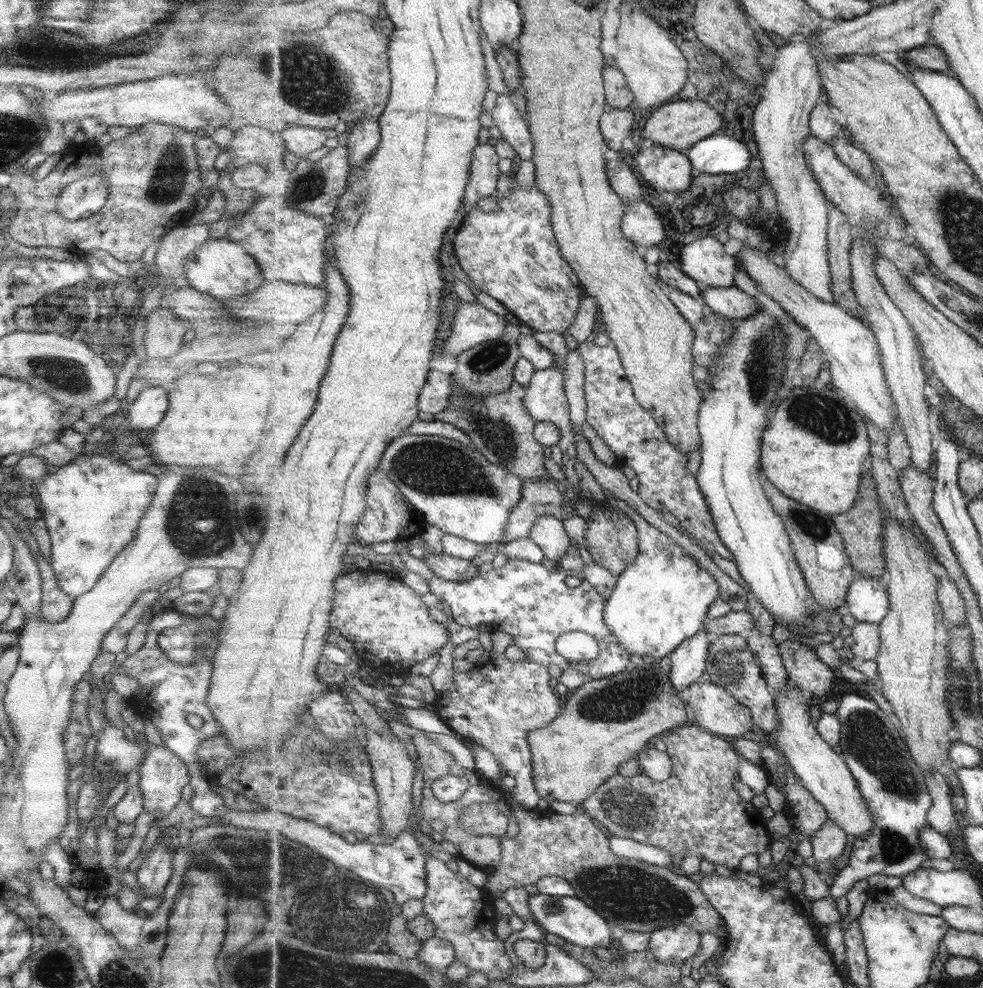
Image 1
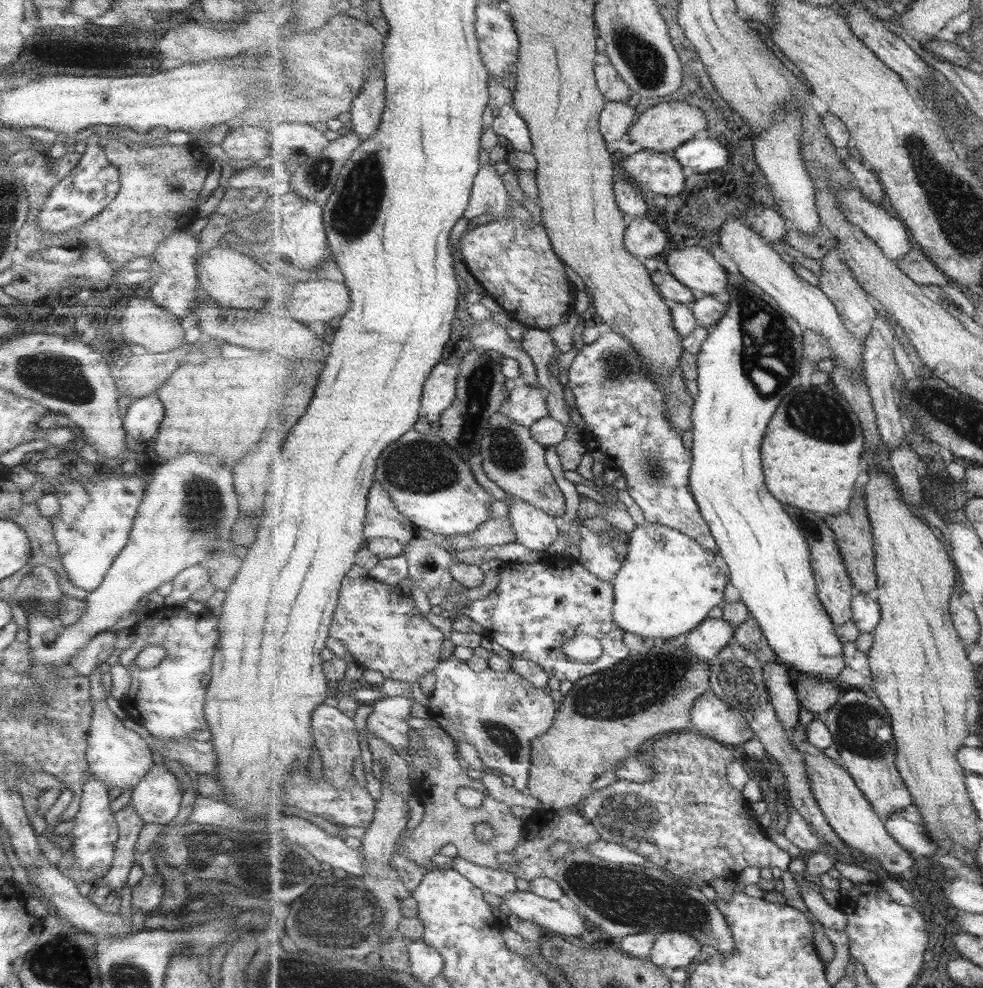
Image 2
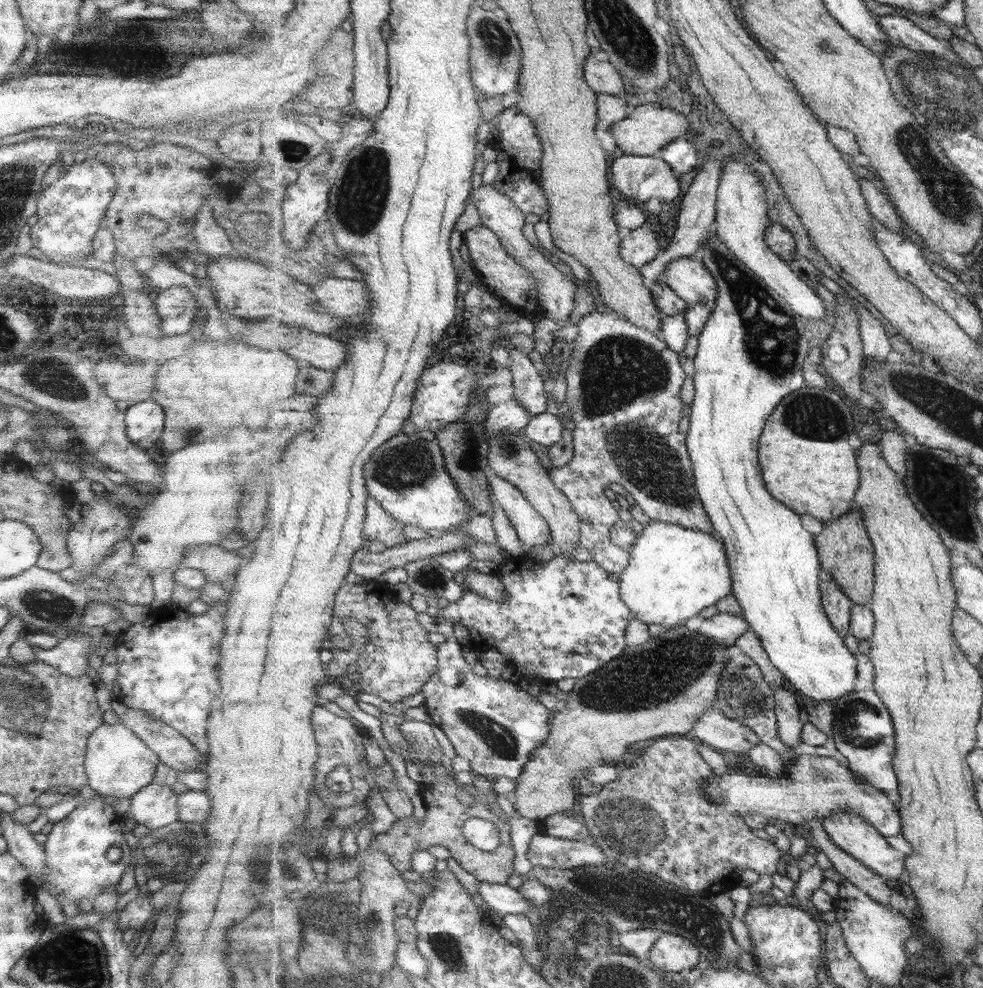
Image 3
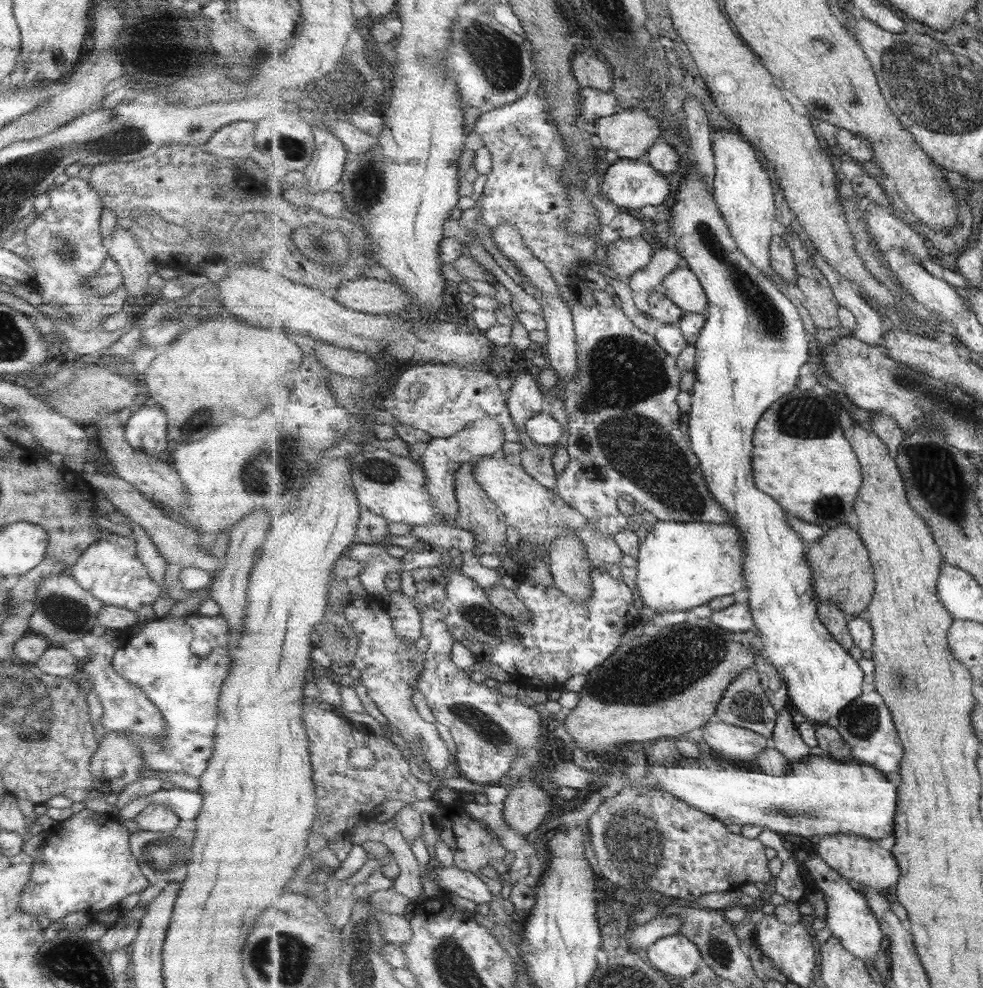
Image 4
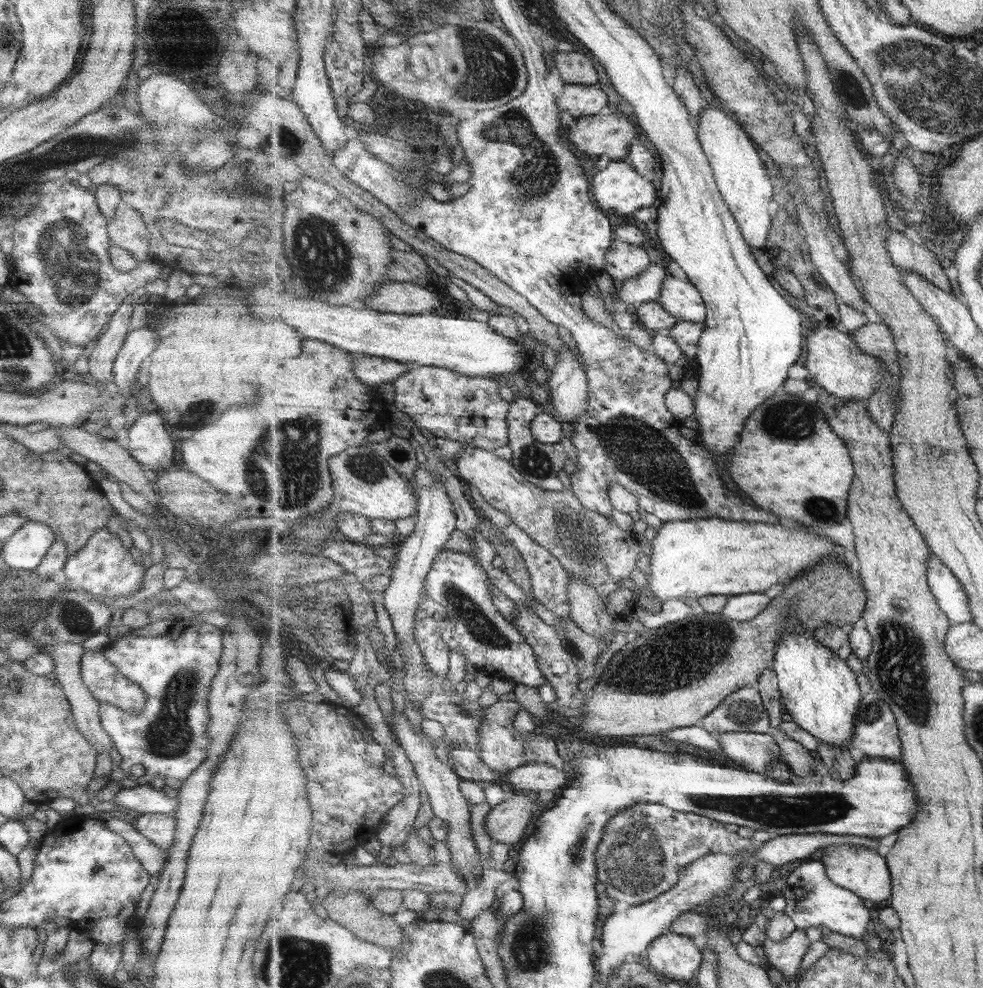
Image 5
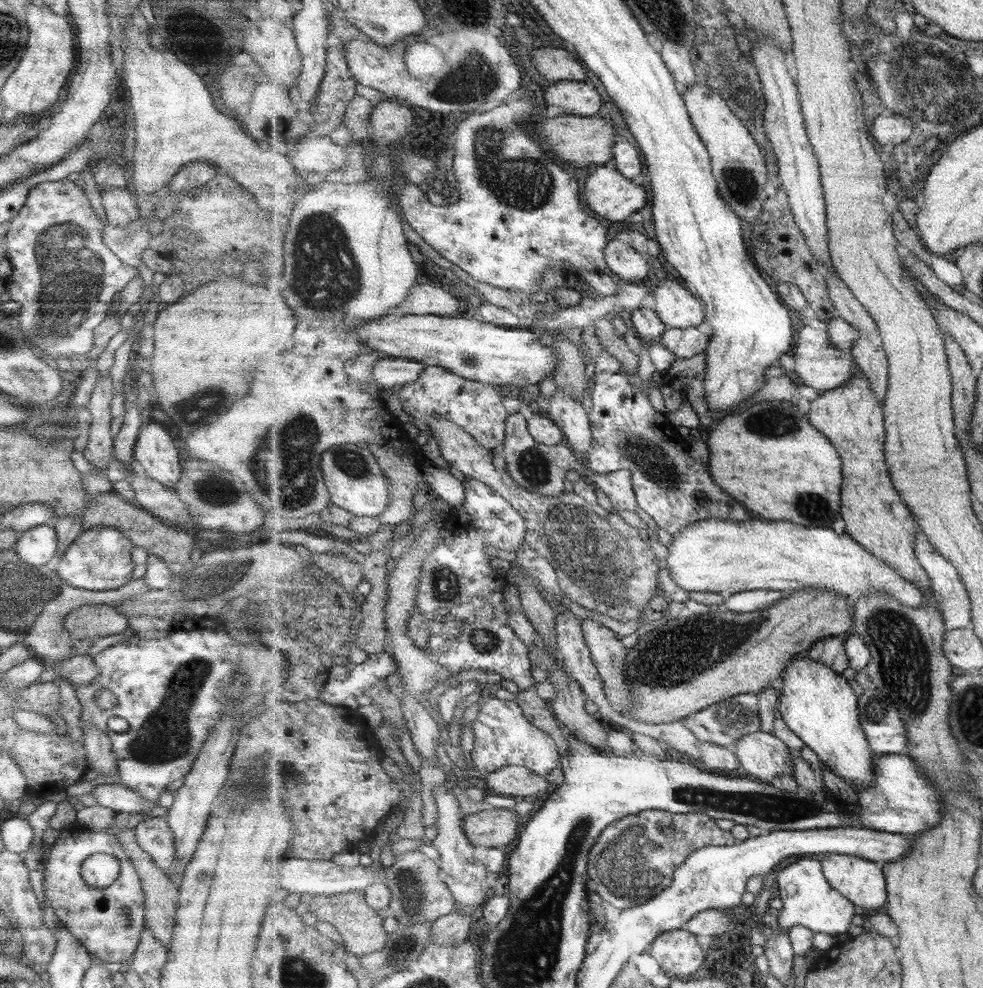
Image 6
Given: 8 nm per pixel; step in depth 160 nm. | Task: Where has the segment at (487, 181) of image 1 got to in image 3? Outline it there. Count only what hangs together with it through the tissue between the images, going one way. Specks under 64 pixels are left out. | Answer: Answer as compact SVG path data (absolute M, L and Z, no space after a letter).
M481 184L473 190L470 201L477 205L482 218L482 225L491 228L499 236L507 252L510 252L515 260L536 278L543 318L549 318L559 324L567 323L571 314L575 311L578 283L572 282L559 268L555 268L549 259L539 252L538 248L533 246L533 242L523 234L523 228L528 223L525 220L526 214L507 195L503 195L501 191L495 189L493 184Z

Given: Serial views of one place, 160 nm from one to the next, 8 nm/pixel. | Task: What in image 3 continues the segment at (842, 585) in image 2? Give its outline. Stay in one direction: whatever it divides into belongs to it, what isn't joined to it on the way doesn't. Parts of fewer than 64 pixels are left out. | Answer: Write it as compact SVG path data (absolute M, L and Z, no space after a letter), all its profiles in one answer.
M823 570L821 577L823 606L835 631L845 638L850 632L850 620L855 602L843 592L839 582L835 582L827 571Z

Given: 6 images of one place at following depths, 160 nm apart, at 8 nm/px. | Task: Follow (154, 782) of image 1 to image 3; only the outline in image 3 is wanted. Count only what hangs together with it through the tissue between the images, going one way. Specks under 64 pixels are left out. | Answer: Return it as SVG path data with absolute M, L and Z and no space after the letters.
M150 783L132 794L126 814L149 830L177 820L176 794L165 784Z

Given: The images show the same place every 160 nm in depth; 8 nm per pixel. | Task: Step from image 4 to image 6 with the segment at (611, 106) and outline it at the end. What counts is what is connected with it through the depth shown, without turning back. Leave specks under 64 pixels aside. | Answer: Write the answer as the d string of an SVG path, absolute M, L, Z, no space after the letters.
M589 80L547 83L544 91L547 104L557 106L565 115L595 117L603 106L601 94Z

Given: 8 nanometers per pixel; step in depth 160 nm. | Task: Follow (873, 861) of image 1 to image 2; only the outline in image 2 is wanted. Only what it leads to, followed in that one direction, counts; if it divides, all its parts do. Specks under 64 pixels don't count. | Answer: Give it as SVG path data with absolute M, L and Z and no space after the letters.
M859 690L842 691L833 709L826 712L824 721L834 734L836 750L844 760L851 777L856 780L875 810L886 820L889 815L901 812L905 806L914 805L896 761L896 744L889 718L875 710L885 710L879 698L869 698Z

